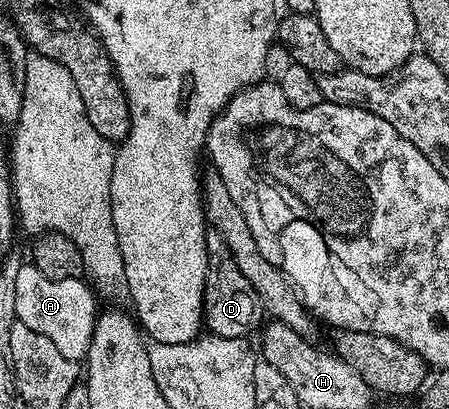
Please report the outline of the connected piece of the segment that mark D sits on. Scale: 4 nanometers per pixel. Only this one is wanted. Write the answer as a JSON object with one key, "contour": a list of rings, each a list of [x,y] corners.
{"contour":[[[206,229],[205,247],[211,267],[205,278],[204,329],[215,338],[245,338],[248,330],[263,318],[259,296],[255,296],[255,288],[251,288],[247,276],[239,272],[227,244],[223,244],[223,236],[219,236],[217,230]]]}

